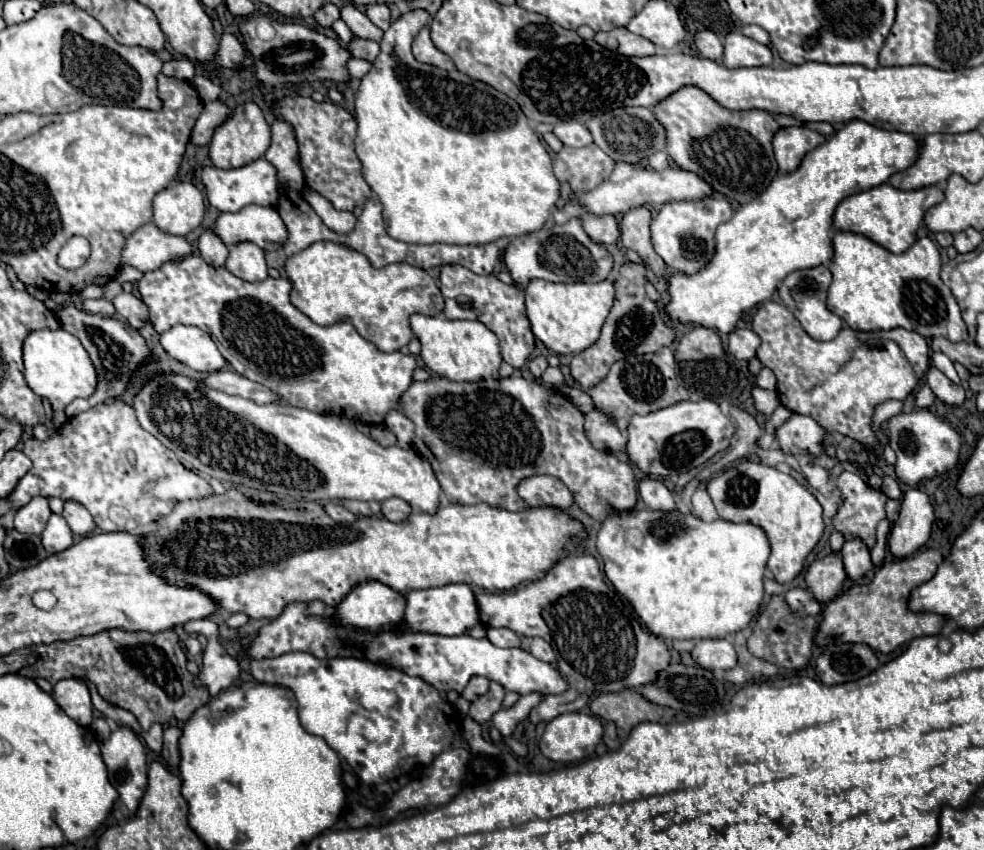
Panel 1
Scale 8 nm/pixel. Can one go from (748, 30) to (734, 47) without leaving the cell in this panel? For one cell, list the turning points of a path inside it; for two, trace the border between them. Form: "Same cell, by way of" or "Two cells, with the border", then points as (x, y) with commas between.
Two cells, with the border (740, 32), (743, 35), (745, 35), (745, 37), (750, 37), (751, 39), (754, 39), (755, 41), (762, 43), (763, 45), (768, 45), (771, 47)

